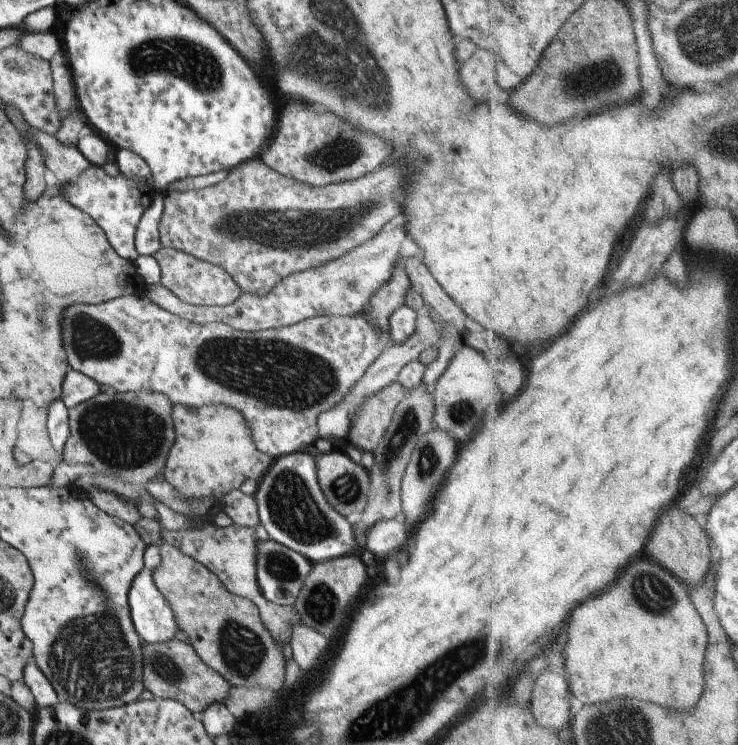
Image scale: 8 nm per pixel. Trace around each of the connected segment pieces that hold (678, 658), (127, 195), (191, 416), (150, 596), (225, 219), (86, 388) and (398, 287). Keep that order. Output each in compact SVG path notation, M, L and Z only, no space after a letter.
M636 560L630 570L600 598L588 600L572 612L570 644L562 644L571 691L585 705L640 698L664 708L694 710L706 692L706 650L710 634L703 613L692 602L685 584L660 564Z
M92 165L92 168L82 172L74 182L68 182L64 188L60 187L60 194L72 206L84 210L98 223L98 226L104 230L112 248L124 260L135 262L140 255L135 244L138 223L157 195L156 190L142 182L138 184L134 178L126 178L120 174L116 178L112 178L106 174L102 166Z
M176 404L172 422L176 440L162 475L182 496L214 498L219 502L224 494L238 490L247 479L259 483L275 461L256 448L248 422L232 406L206 404L200 408L188 408Z
M163 539L157 544L150 545L148 550L144 552L144 568L132 581L128 595L128 604L134 628L136 628L141 642L146 642L146 644L168 642L168 640L172 640L172 638L176 636L176 632L178 632L179 629L176 620L174 620L174 614L172 614L172 608L170 608L168 600L164 600L164 596L162 596L161 592L156 588L154 578L152 578L152 572L154 572L156 566L160 564L160 544L162 544L162 542L164 542Z
M260 158L248 160L230 170L228 178L216 186L165 194L164 212L158 224L161 246L220 266L242 288L243 294L250 292L264 296L282 278L332 262L366 240L376 237L382 226L386 226L387 222L402 212L404 190L416 170L418 168L414 162L406 162L406 166L402 166L400 162L390 160L358 180L314 188L278 174Z
M70 370L65 374L61 399L67 409L82 404L100 392L99 384L81 372Z
M404 268L393 269L392 278L372 294L368 306L364 308L363 316L378 330L389 330L389 318L392 313L405 304L405 296L410 288L410 278Z

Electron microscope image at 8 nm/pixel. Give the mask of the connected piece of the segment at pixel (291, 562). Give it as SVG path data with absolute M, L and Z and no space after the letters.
M269 538L267 540L258 539L258 558L256 558L256 576L258 586L266 600L277 605L293 606L302 590L304 580L312 568L312 563L302 556L300 552L276 542Z

